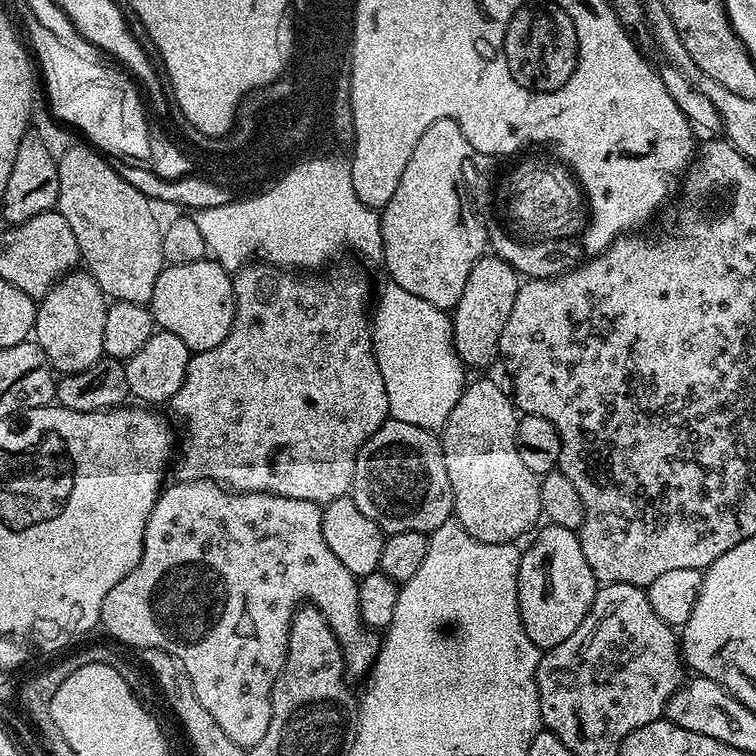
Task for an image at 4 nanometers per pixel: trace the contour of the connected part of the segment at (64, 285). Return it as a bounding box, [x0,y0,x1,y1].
[34,270,109,373]

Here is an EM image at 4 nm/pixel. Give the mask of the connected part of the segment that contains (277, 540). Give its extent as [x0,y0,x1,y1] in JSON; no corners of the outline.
[100,480,381,750]

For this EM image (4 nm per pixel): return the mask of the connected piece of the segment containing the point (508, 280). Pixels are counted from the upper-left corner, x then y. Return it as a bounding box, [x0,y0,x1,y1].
[450,254,521,369]

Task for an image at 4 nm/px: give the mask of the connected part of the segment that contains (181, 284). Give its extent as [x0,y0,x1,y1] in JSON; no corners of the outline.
[150,258,236,353]

